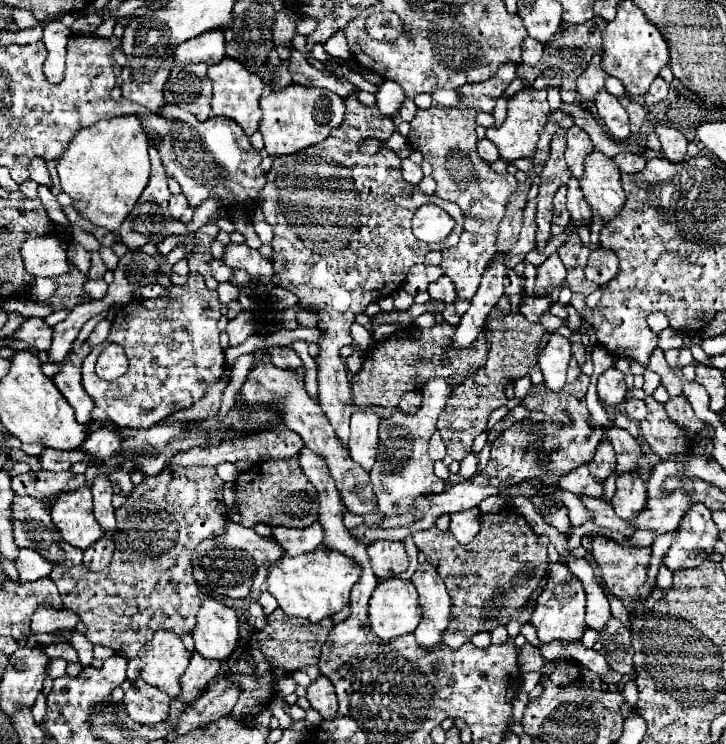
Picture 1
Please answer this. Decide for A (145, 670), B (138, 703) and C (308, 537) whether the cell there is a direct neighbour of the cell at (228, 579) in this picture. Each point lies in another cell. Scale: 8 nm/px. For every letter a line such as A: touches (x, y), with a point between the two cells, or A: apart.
A: apart
B: apart
C: touches (278, 545)

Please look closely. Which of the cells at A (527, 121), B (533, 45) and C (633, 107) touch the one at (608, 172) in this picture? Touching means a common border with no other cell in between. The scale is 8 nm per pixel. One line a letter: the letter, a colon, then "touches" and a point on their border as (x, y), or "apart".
A: apart
B: apart
C: apart

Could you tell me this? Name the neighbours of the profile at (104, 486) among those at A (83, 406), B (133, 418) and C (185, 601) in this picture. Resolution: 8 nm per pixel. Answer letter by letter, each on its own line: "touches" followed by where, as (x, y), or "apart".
A: apart
B: apart
C: touches (116, 523)

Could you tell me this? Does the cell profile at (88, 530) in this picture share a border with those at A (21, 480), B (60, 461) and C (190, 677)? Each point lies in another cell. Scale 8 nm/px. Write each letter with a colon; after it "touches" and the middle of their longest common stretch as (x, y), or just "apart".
A: touches (68, 491)
B: apart
C: apart

